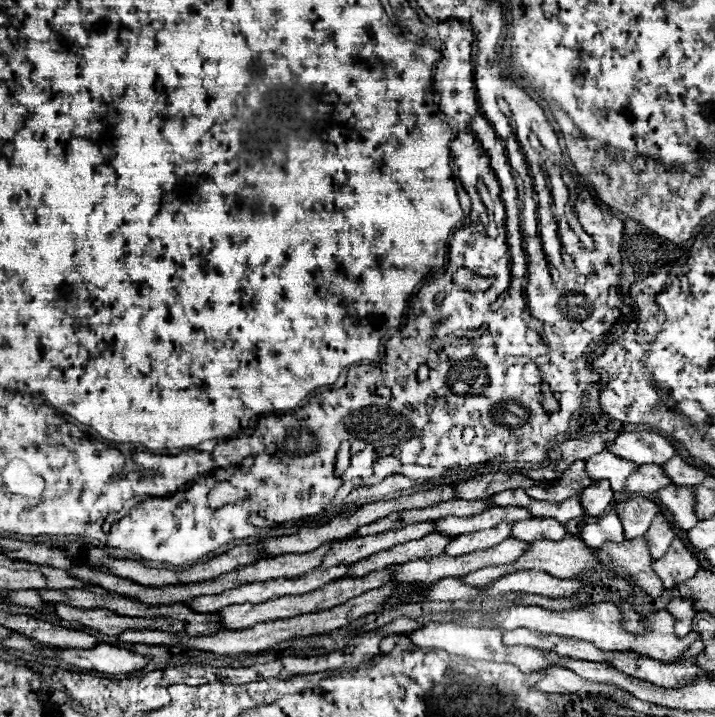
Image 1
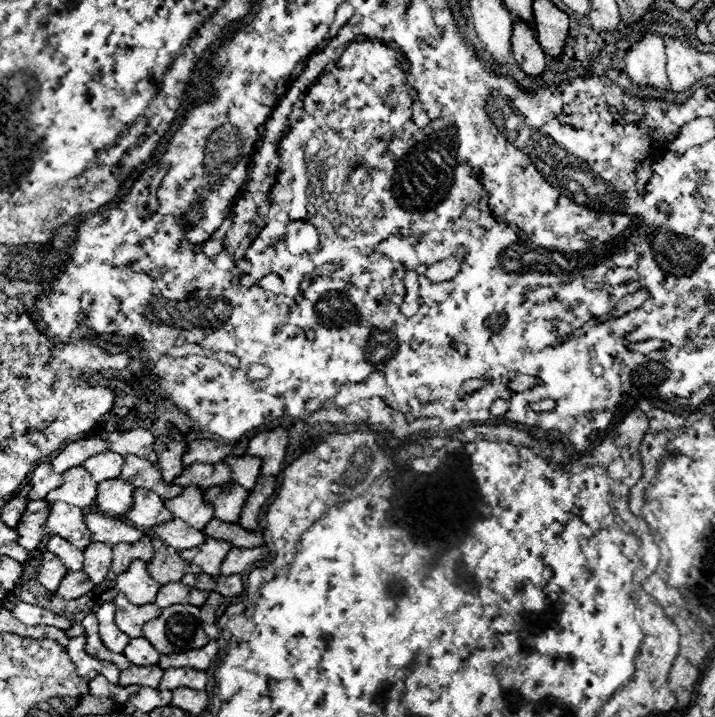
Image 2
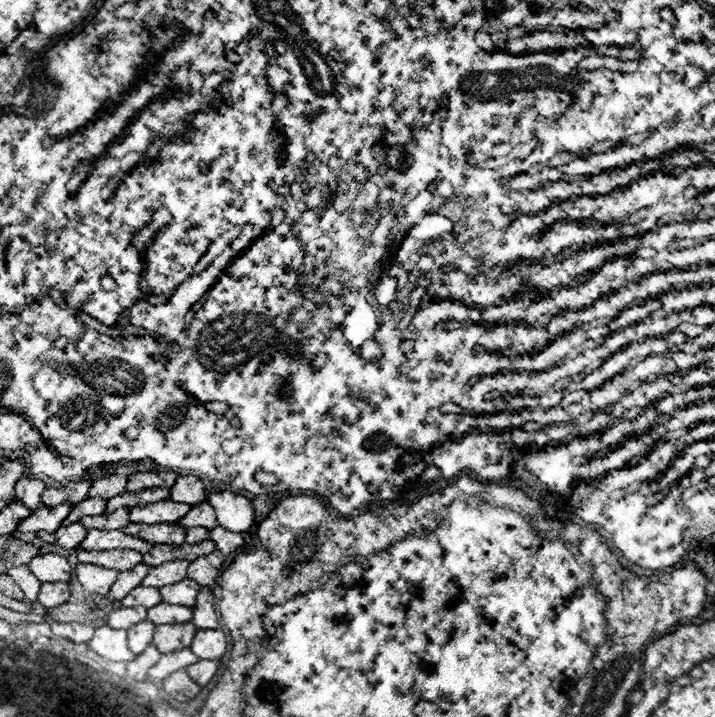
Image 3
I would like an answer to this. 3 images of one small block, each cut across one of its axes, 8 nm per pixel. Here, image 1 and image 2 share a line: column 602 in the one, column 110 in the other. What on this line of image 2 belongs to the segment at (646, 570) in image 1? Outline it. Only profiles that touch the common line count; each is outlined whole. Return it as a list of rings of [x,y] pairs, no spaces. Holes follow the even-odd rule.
[[[92,542],[88,550],[84,550],[84,572],[92,578],[94,584],[104,582],[112,564],[112,546],[100,546]]]

